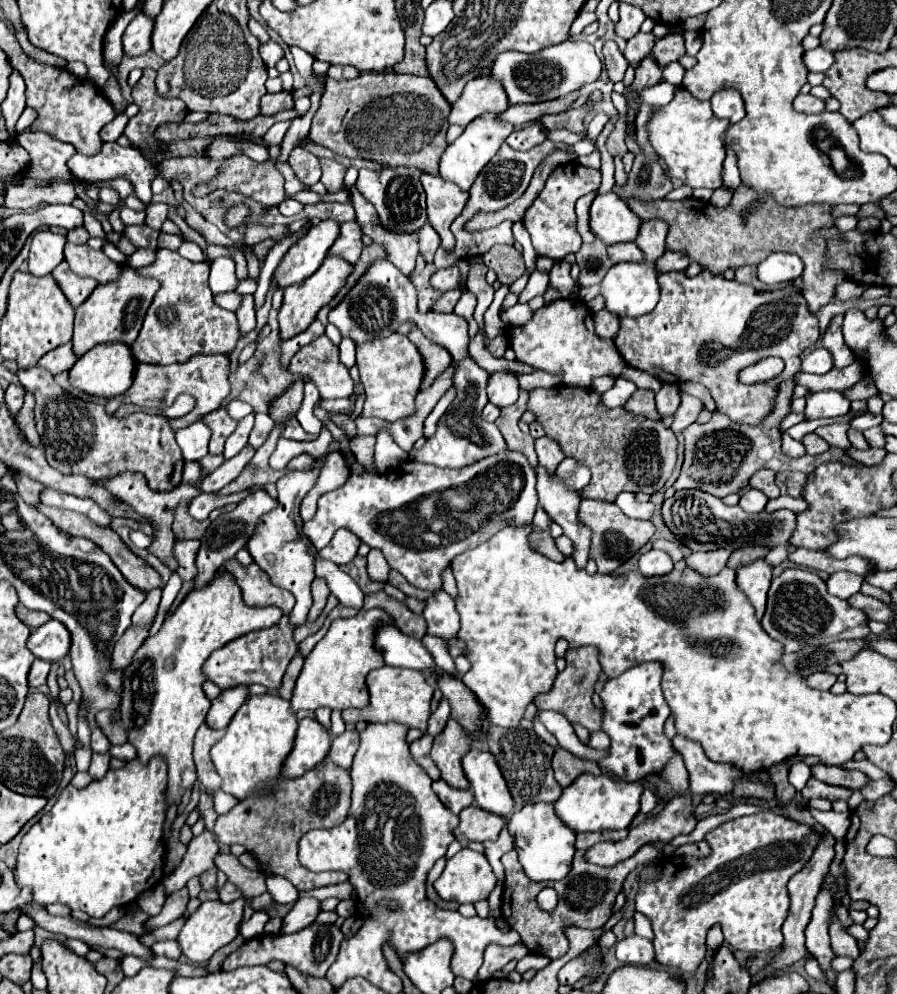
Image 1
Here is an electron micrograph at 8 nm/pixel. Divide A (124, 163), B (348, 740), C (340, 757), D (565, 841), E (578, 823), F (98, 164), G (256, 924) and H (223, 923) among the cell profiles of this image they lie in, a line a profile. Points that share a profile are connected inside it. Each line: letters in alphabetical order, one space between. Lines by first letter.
A F
B C
D
E
G
H

